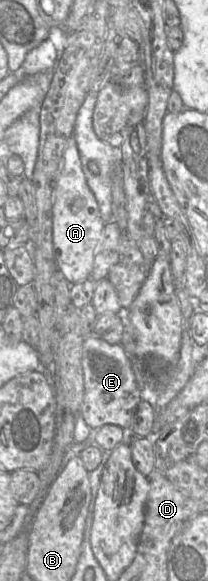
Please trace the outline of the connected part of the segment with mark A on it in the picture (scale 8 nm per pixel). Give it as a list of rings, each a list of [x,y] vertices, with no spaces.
[[[72,136],[68,140],[64,151],[53,204],[53,245],[55,259],[58,269],[71,285],[90,279],[95,259],[95,249],[100,242],[105,224],[101,217],[96,198],[87,184],[78,146],[74,136]]]

